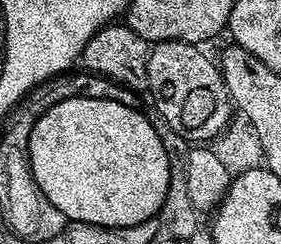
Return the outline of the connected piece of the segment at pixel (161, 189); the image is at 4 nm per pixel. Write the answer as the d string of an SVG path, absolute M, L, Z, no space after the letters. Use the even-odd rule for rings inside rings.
M72 98L63 100L59 104L49 106L43 116L35 124L35 132L31 132L31 144L29 145L29 163L33 169L35 180L39 188L59 208L59 212L65 214L66 219L70 222L86 222L92 226L138 226L141 222L146 222L149 218L157 218L164 203L164 197L167 196L168 190L168 160L163 143L159 140L159 135L155 128L152 127L148 116L141 110L131 108L127 104L119 104L115 100L99 100L98 98Z

